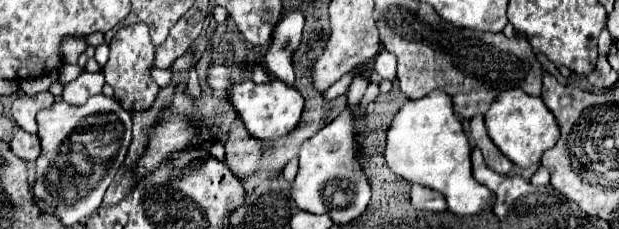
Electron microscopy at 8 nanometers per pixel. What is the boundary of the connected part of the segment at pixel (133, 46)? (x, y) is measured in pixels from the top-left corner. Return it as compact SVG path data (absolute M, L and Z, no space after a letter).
M130 24L126 28L120 28L112 36L110 58L102 72L106 76L106 82L114 88L114 98L128 112L148 108L160 90L160 86L150 78L150 72L148 72L152 68L152 62L154 62L154 46L150 42L146 24Z

